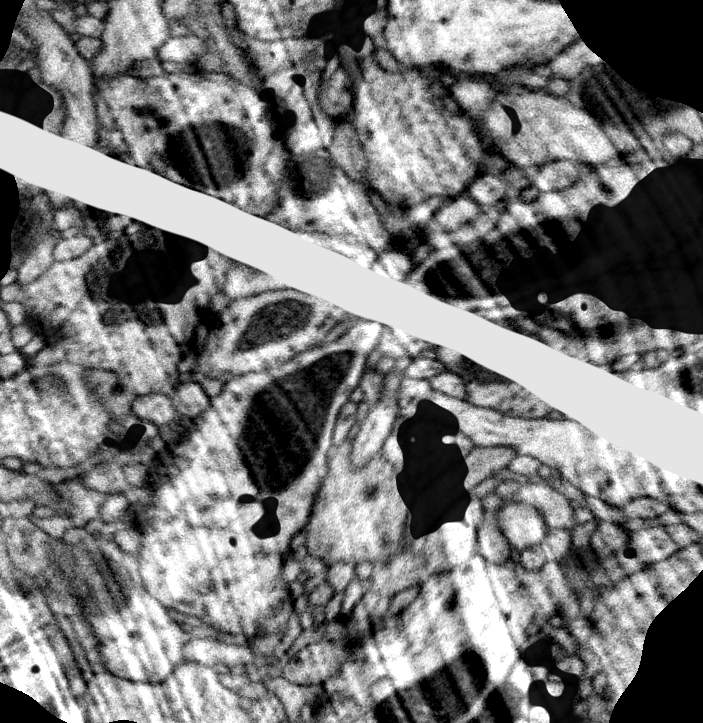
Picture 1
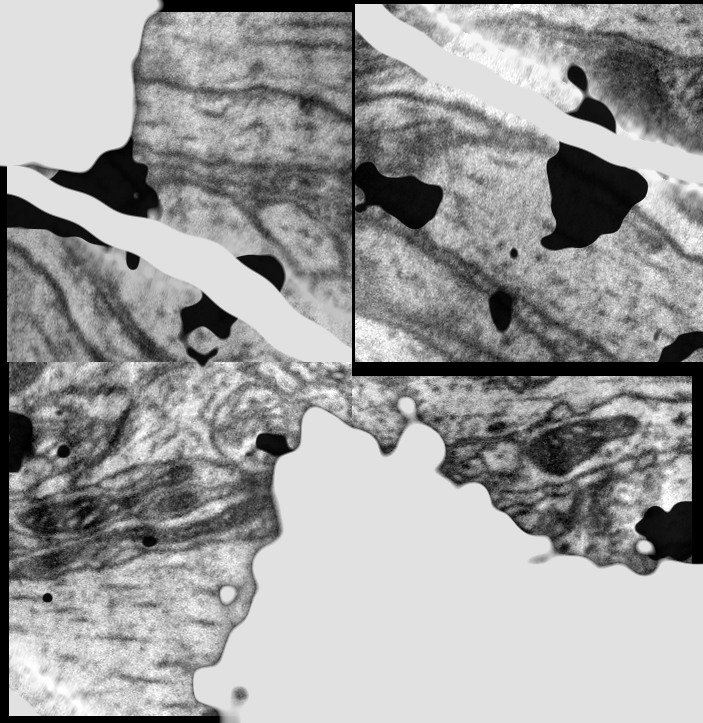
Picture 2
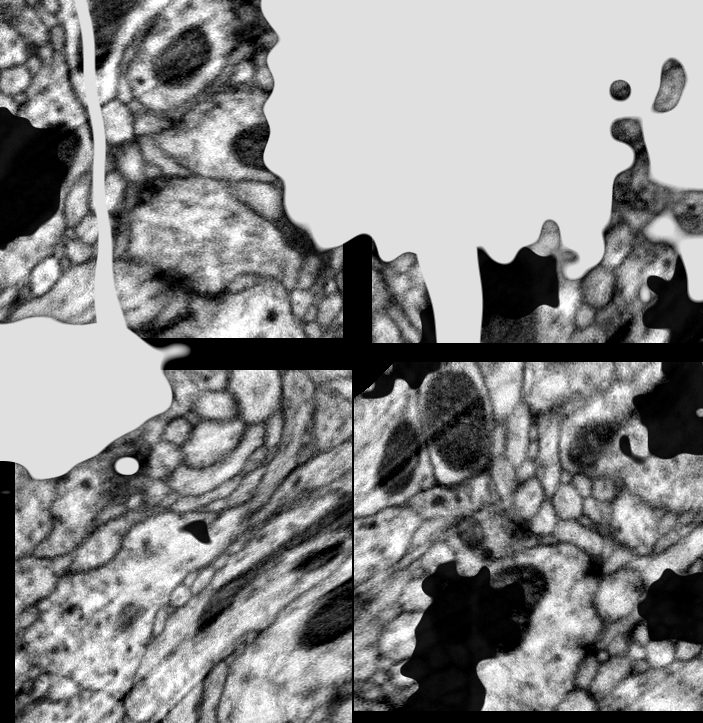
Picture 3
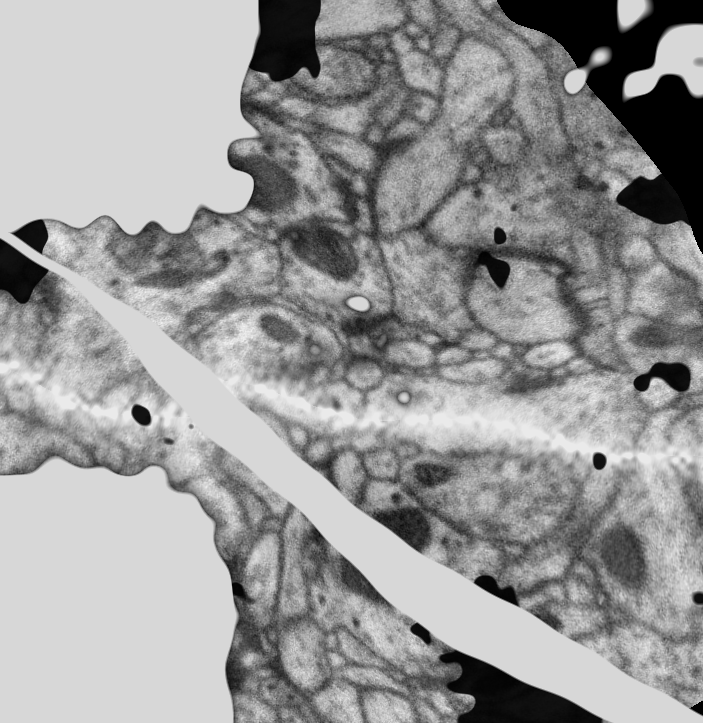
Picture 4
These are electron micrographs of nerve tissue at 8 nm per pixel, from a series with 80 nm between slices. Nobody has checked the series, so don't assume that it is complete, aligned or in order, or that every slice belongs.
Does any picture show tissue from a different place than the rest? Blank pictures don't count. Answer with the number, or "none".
2

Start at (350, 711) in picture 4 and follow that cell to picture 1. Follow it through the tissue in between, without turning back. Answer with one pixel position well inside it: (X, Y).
(454, 536)

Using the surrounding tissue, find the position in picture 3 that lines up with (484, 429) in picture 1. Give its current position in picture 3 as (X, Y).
(306, 476)

